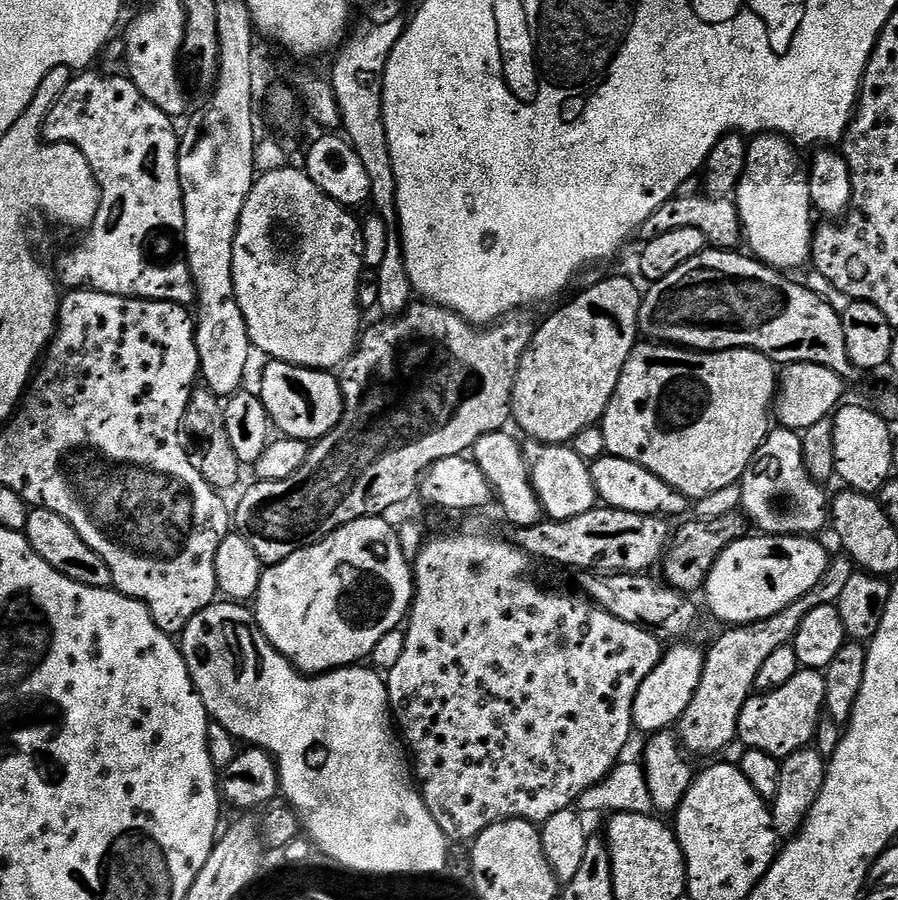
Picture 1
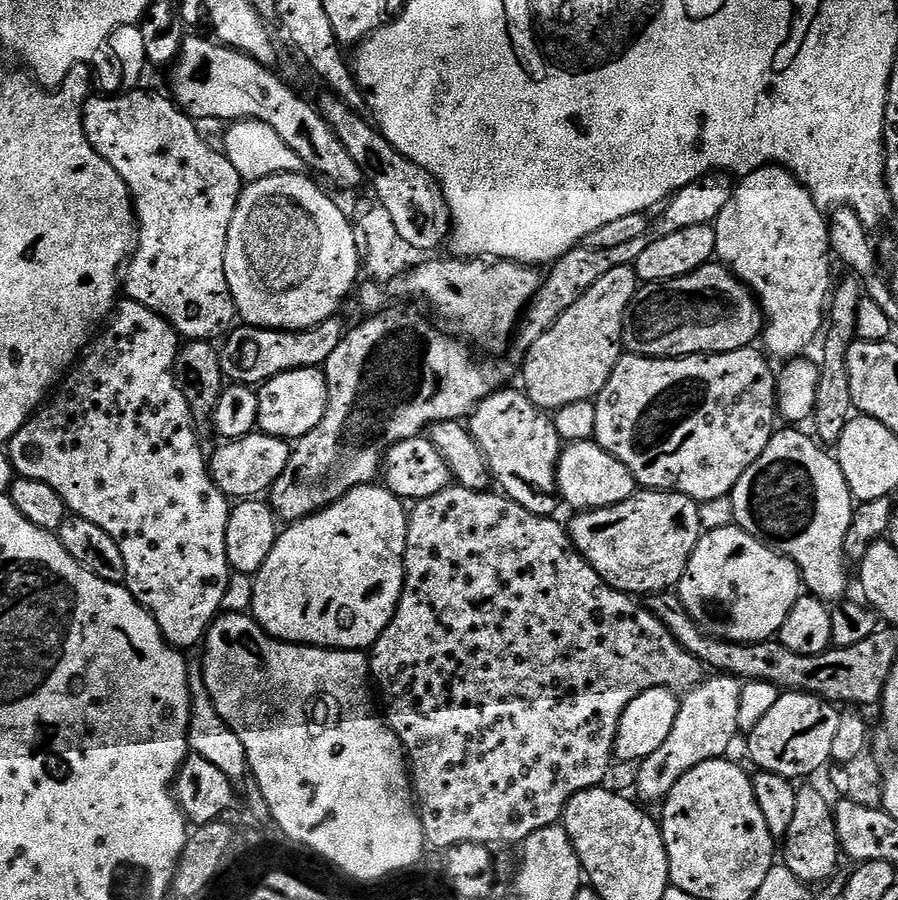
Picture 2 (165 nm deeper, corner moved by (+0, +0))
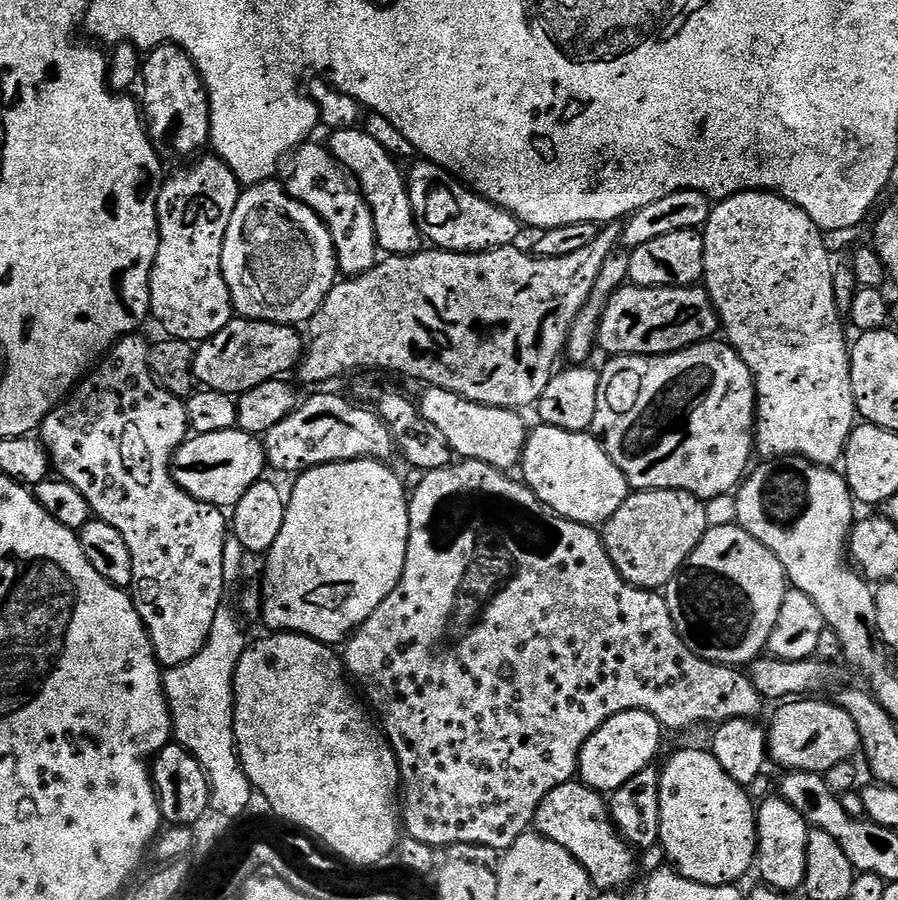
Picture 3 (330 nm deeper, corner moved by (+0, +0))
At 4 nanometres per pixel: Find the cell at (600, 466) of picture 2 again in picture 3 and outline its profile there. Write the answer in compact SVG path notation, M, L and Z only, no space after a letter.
M540 424L533 427L528 434L528 441L524 447L522 461L522 479L537 498L550 510L554 510L562 518L573 520L579 524L591 524L602 526L622 506L622 502L630 495L628 479L618 470L618 466L606 454L604 445L595 435L588 432L571 432L570 430L558 430L549 424Z

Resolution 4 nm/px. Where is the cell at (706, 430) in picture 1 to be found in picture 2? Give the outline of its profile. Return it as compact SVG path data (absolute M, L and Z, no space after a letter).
M750 347L734 350L733 352L717 352L702 356L681 356L679 358L621 355L614 374L610 374L610 382L606 382L606 386L594 401L598 410L595 443L599 444L602 450L606 450L614 458L618 458L618 462L622 462L622 466L626 466L626 470L630 470L630 474L635 478L637 485L641 489L658 492L681 492L697 502L729 495L732 487L738 482L738 478L742 478L744 471L758 459L762 454L762 450L766 450L770 438L778 431L777 373L774 368L772 372L771 366L764 361L765 353L756 351L755 347Z

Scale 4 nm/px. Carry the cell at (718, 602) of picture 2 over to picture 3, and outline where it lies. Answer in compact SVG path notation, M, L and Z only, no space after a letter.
M735 523L709 528L662 595L678 634L691 652L711 664L747 666L767 649L782 598L789 590L782 562Z

